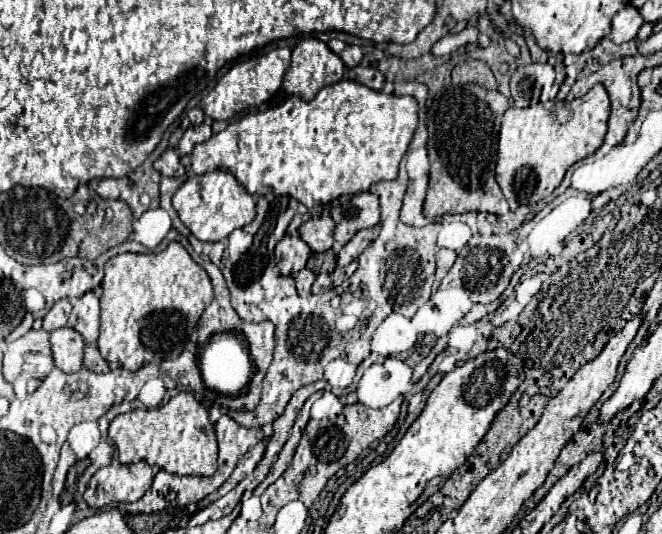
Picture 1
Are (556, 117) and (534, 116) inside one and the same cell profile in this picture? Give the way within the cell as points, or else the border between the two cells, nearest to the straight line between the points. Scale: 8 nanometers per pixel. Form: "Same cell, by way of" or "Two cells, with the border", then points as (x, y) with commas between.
Same cell, by way of (545, 120)

